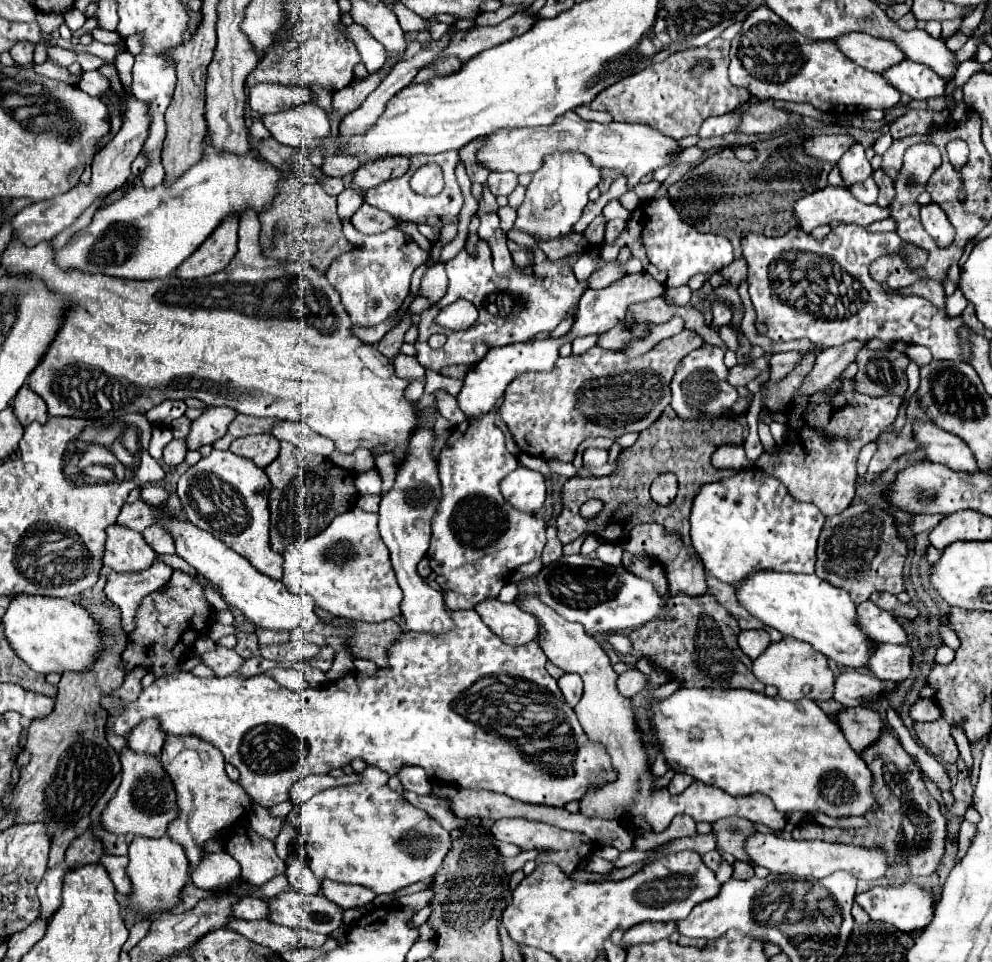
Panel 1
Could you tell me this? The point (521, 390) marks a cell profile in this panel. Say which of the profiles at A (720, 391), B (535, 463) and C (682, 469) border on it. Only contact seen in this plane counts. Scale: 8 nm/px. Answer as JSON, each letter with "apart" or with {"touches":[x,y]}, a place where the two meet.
{"A":{"touches":[675,369]},"B":{"touches":[533,455]},"C":{"touches":[655,419]}}

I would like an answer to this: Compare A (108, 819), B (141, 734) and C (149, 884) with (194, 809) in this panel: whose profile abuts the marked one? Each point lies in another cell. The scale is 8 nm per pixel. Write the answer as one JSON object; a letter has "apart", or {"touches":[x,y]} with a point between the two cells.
{"A":{"touches":[174,791]},"B":{"touches":[163,747]},"C":{"touches":[183,850]}}

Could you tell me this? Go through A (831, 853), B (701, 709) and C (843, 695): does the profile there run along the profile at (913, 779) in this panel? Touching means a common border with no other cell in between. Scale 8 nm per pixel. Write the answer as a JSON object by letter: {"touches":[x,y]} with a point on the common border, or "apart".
{"A":{"touches":[849,843]},"B":{"touches":[872,785]},"C":"apart"}

